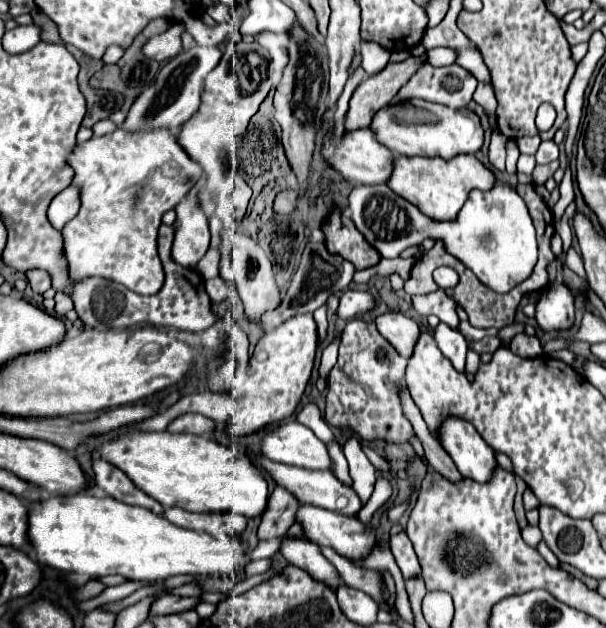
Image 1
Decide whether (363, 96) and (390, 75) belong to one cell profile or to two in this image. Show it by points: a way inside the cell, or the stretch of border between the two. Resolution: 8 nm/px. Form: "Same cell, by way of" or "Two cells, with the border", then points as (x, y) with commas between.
Same cell, by way of (380, 89)

